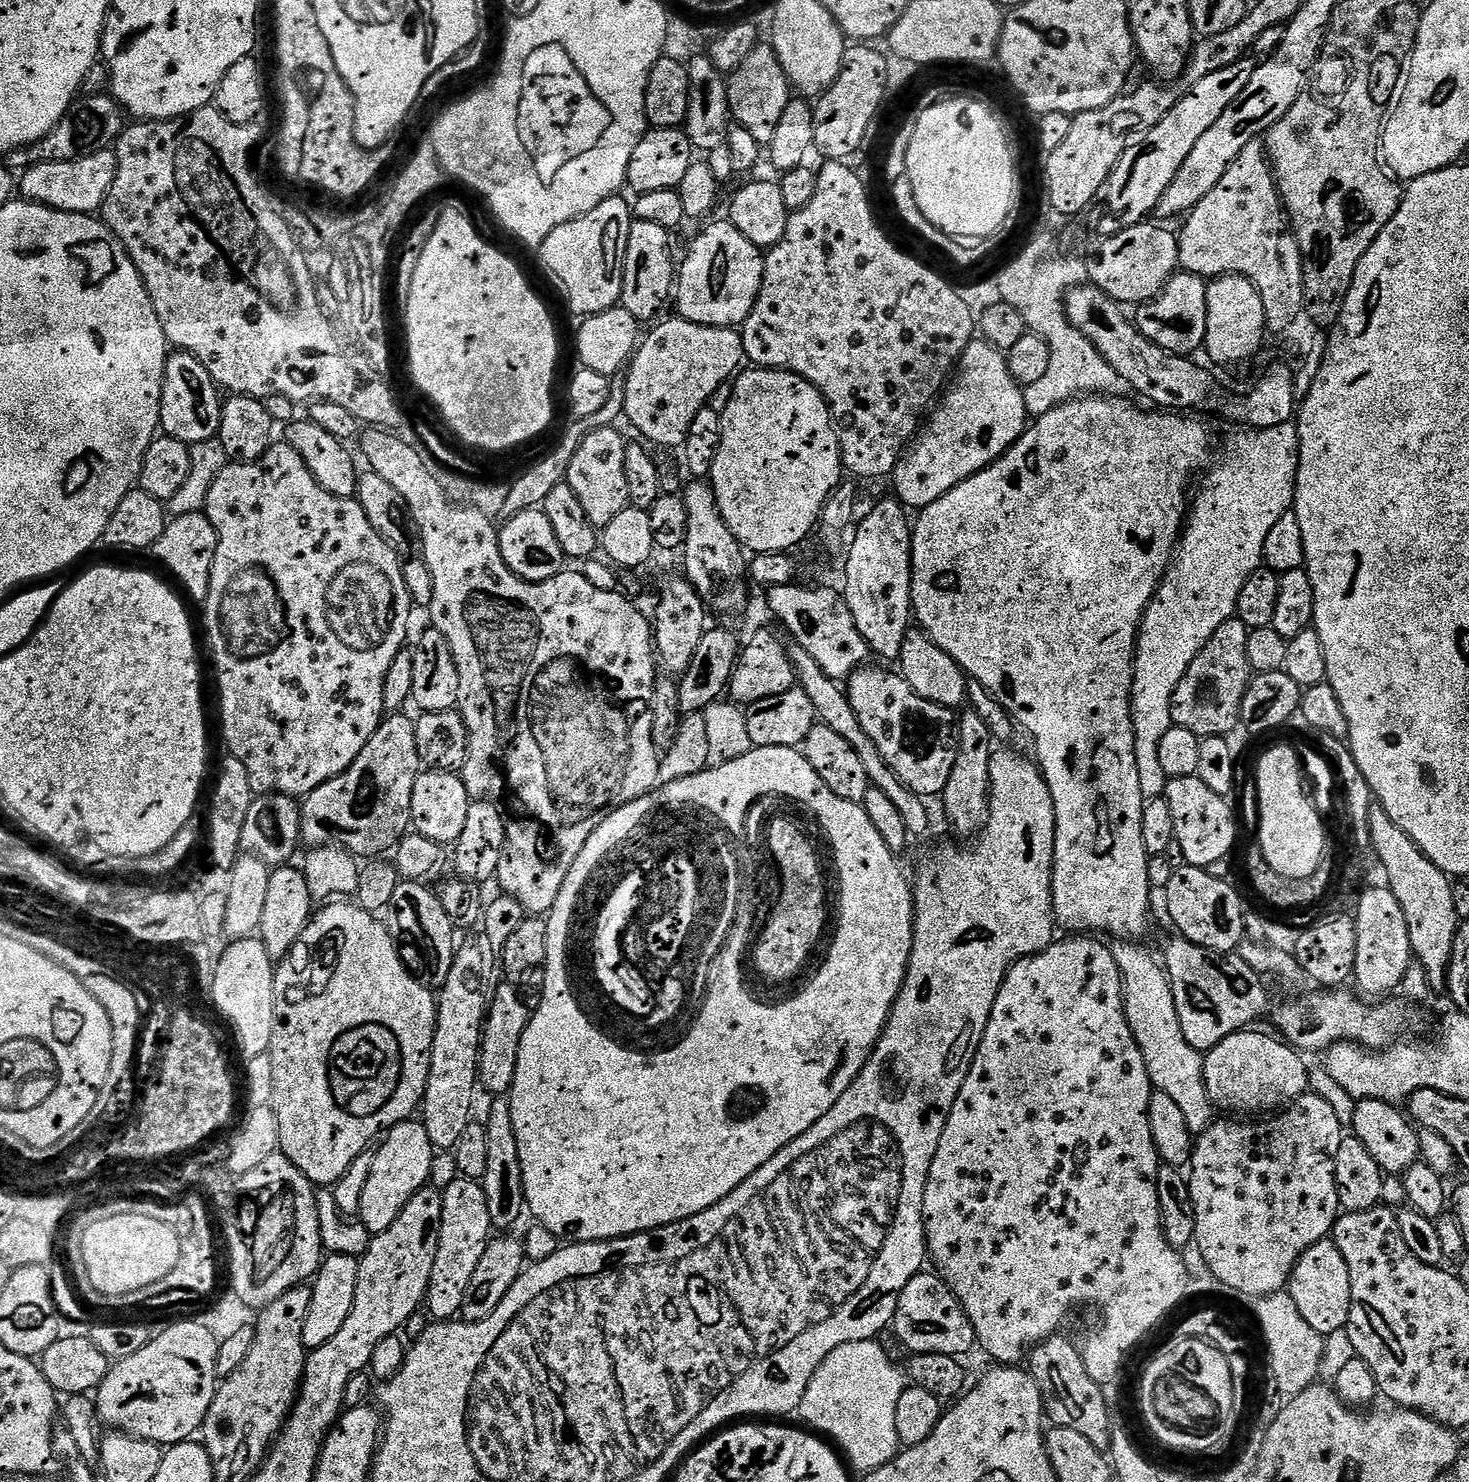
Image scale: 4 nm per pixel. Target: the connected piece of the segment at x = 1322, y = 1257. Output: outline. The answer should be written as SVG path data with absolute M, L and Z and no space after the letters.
M1331 1238L1320 1240L1306 1249L1294 1266L1286 1291L1294 1298L1294 1306L1298 1306L1302 1318L1306 1318L1306 1322L1310 1322L1320 1336L1326 1338L1347 1329L1350 1318L1350 1270L1346 1267L1346 1258L1342 1258L1342 1250L1338 1250Z

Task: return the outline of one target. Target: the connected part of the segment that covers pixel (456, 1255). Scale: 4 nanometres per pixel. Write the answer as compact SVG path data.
M456 1178L449 1188L443 1189L442 1230L438 1234L438 1254L434 1254L434 1270L430 1274L426 1309L436 1322L460 1316L462 1302L466 1302L466 1289L482 1254L486 1254L488 1241L493 1239L490 1209L486 1206L486 1194L479 1180Z

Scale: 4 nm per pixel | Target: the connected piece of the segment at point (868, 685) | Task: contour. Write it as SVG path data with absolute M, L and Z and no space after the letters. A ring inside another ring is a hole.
M865 666L858 669L846 681L846 693L854 714L857 715L867 737L878 746L886 766L894 772L905 787L923 798L939 797L944 791L946 782L950 782L950 770L954 770L956 761L958 737L953 733L953 729L958 724L957 713L951 708L926 702L926 698L918 698L918 694L910 690L910 682L906 682L899 671L887 672L884 668L872 667Z

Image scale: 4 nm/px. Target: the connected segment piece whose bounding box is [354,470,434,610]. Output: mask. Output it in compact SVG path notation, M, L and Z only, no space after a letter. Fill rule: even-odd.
M364 470L360 472L360 481L356 487L355 500L360 503L362 510L366 510L366 518L370 518L370 526L378 530L378 534L395 550L402 564L402 574L406 582L406 590L410 594L413 605L417 609L431 609L434 598L434 578L430 578L430 570L424 561L423 551L408 537L410 520L404 499L377 472ZM413 544L413 545L412 545Z

